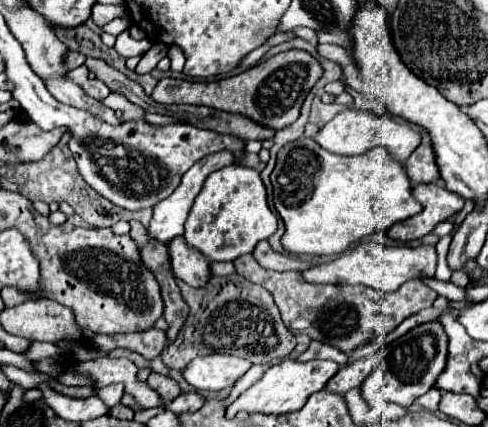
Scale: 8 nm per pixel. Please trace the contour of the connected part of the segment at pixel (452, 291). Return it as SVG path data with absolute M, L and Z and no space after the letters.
M426 278L426 280L422 280L422 282L428 284L428 286L432 286L432 290L436 290L436 292L438 292L440 296L444 296L446 300L456 300L456 302L460 302L460 300L466 298L466 290L460 288L460 286L456 286L456 284L444 284L444 282L436 280L436 278Z

